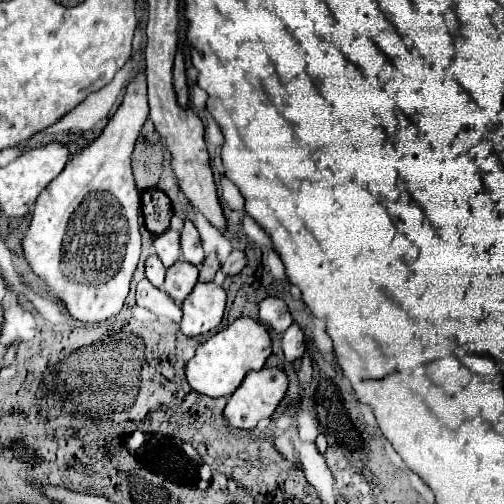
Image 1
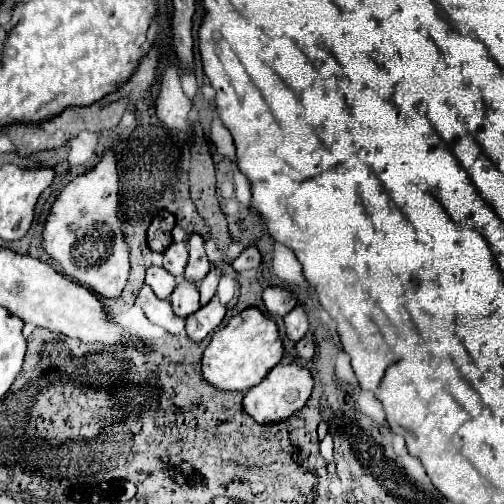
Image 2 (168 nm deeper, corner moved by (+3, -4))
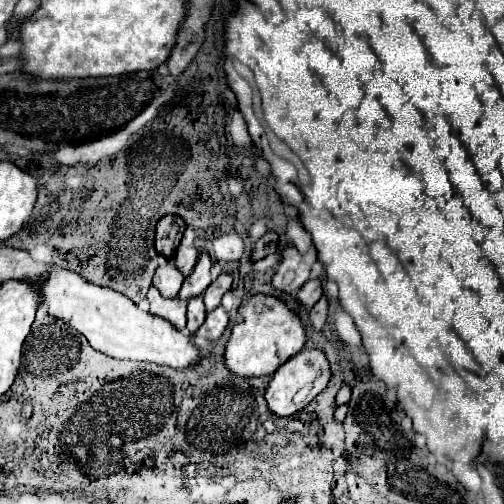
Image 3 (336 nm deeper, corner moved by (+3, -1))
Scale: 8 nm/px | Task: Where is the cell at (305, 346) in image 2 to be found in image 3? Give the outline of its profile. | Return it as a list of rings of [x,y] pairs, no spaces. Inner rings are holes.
[[[322,297],[310,311],[310,323],[314,329],[320,329],[328,319],[328,299]]]

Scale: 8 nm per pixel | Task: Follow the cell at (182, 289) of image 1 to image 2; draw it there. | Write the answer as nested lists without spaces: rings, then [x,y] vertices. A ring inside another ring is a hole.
[[[178,278],[178,284],[170,294],[170,304],[174,308],[174,314],[178,314],[180,318],[186,318],[188,314],[196,312],[196,308],[200,308],[196,284],[186,278]]]

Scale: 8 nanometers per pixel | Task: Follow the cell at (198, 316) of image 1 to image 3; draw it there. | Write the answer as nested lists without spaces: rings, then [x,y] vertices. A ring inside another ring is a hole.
[[[218,307],[214,309],[212,313],[206,315],[206,321],[204,325],[196,331],[196,335],[208,339],[208,341],[216,341],[222,337],[224,329],[228,327],[228,313],[224,311],[224,307]]]

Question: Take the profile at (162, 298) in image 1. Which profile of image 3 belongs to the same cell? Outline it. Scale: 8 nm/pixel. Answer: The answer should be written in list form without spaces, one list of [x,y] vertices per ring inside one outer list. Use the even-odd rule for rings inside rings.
[[[150,287],[146,299],[150,301],[150,313],[168,319],[176,329],[186,327],[186,303],[180,301],[178,297],[174,299],[164,299],[156,287]]]

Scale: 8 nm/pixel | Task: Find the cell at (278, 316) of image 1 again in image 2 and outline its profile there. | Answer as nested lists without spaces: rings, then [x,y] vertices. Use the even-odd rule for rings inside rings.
[[[266,288],[262,294],[266,312],[272,318],[284,318],[296,308],[296,296],[284,288]]]

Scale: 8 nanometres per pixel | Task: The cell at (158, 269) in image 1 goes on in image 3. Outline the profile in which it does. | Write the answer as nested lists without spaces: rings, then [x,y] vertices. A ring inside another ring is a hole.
[[[172,263],[158,267],[154,273],[154,287],[160,291],[162,297],[176,297],[182,287],[182,281],[184,281],[184,275]]]

